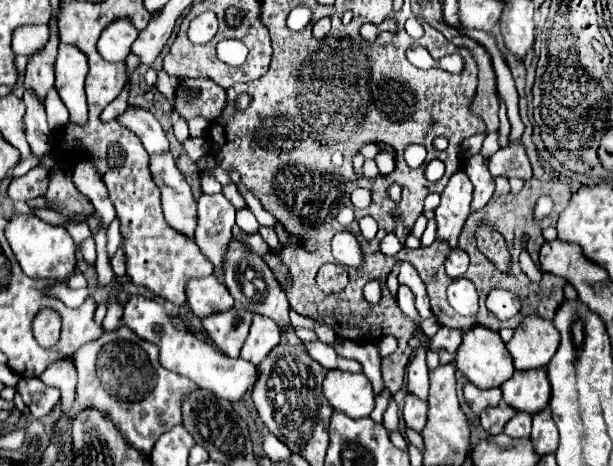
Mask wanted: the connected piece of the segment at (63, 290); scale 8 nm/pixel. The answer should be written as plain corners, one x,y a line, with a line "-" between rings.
66,283
64,285
52,285
48,289
48,293
52,293
56,299
60,297
60,301
68,307
76,307
76,305
84,303
84,299
88,297
86,289
70,289

